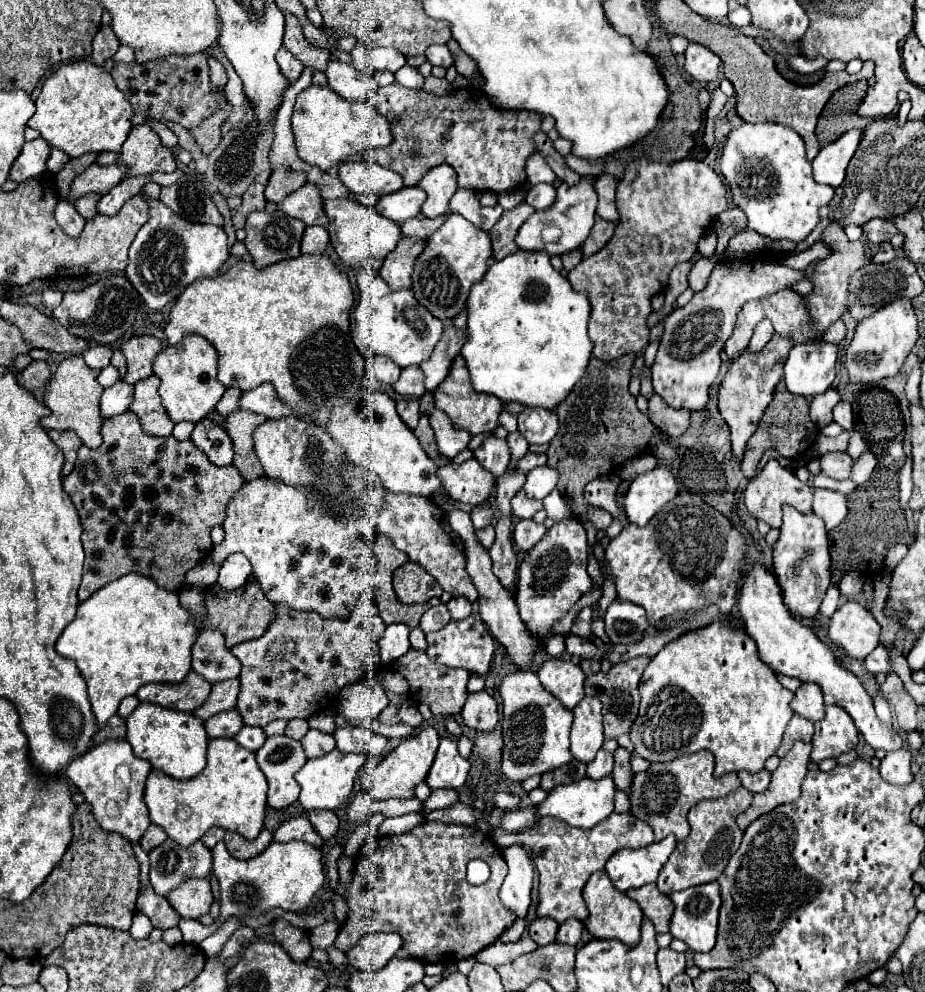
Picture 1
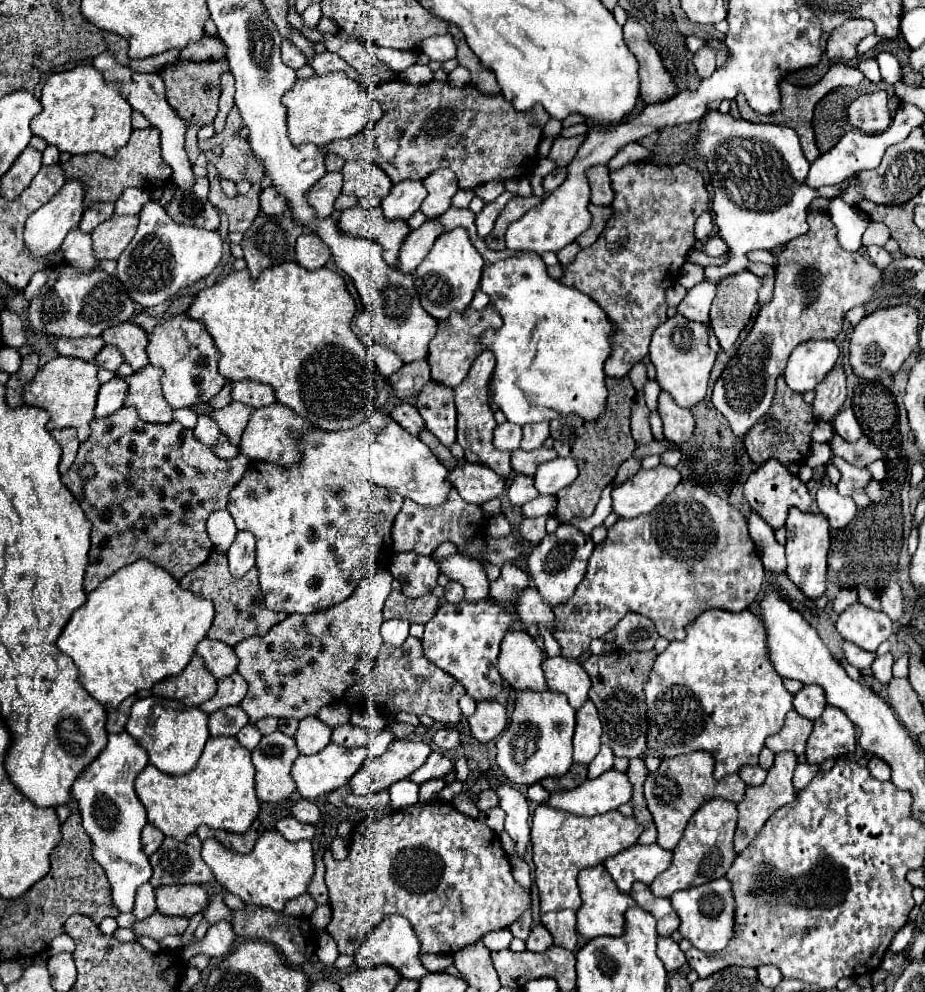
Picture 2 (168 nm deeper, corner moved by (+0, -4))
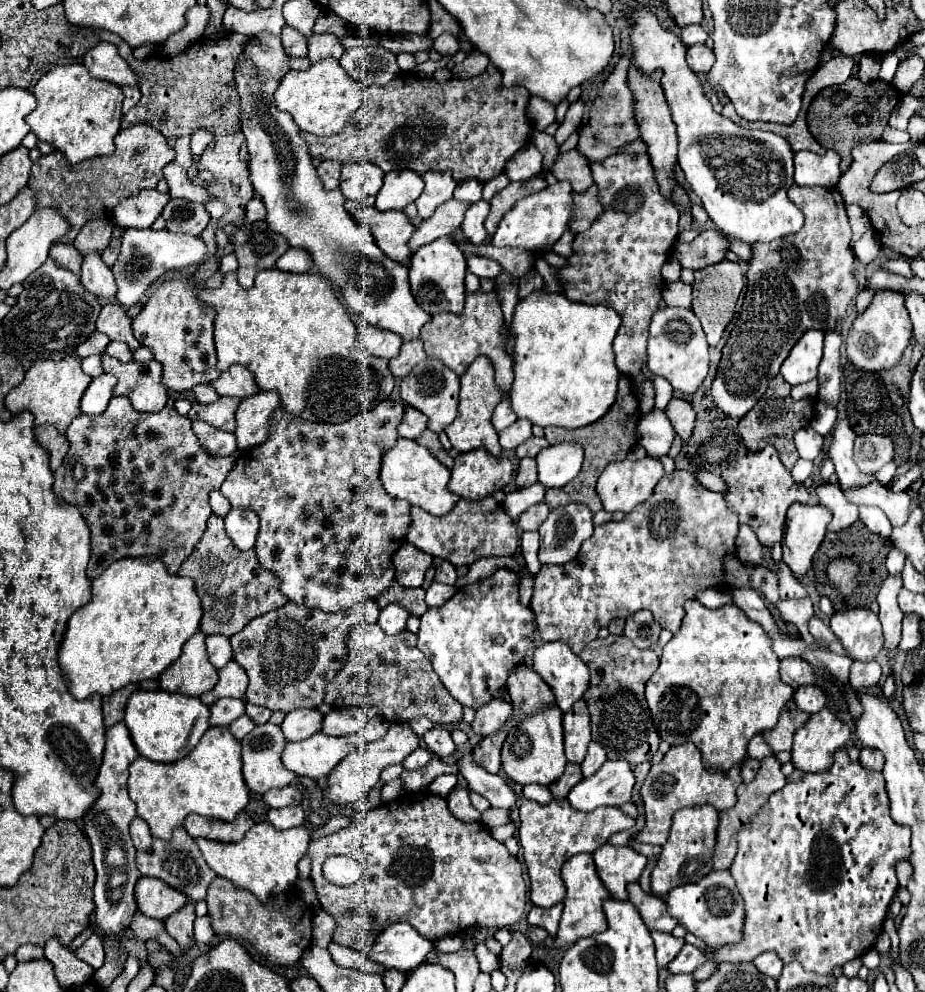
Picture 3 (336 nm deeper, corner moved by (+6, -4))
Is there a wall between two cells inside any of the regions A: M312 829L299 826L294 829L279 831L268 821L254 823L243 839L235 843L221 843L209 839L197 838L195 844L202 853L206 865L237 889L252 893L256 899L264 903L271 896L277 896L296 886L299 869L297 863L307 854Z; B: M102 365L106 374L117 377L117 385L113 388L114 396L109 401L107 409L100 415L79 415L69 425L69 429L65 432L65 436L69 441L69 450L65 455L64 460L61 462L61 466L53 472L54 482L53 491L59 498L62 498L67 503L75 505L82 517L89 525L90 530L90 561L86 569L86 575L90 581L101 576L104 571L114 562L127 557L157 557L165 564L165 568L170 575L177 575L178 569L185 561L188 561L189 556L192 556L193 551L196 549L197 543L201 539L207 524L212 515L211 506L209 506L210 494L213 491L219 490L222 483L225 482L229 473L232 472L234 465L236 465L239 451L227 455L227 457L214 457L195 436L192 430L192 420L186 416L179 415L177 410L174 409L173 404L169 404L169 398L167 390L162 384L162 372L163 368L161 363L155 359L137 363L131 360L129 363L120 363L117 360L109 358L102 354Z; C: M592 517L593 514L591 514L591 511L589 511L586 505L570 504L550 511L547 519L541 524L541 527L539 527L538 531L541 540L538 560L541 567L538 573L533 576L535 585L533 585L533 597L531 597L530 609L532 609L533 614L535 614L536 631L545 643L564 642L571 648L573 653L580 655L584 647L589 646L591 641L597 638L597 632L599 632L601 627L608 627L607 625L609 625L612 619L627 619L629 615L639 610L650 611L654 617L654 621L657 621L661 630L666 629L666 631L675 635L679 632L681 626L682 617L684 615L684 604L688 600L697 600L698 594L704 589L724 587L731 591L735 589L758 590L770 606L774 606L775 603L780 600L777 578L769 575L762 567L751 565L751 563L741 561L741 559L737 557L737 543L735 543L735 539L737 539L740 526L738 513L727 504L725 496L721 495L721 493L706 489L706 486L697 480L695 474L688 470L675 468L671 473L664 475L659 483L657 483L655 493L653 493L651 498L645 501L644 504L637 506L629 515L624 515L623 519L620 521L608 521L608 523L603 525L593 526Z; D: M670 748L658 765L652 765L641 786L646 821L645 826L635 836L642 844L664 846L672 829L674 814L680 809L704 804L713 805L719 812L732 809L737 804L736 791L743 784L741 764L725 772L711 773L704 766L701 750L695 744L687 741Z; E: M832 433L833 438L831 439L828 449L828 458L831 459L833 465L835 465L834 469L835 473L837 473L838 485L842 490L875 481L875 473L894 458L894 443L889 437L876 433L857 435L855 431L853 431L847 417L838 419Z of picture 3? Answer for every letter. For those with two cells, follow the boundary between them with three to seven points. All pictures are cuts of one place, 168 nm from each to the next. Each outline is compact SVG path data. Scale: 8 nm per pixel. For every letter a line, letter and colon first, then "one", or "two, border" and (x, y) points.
A: one
B: two, border (114, 396), (124, 396), (137, 411), (156, 412), (169, 404)
C: two, border (594, 526), (591, 534), (581, 544), (576, 557), (571, 561), (560, 565), (541, 565)
D: one
E: two, border (857, 435), (853, 443), (853, 462), (863, 472), (874, 474)

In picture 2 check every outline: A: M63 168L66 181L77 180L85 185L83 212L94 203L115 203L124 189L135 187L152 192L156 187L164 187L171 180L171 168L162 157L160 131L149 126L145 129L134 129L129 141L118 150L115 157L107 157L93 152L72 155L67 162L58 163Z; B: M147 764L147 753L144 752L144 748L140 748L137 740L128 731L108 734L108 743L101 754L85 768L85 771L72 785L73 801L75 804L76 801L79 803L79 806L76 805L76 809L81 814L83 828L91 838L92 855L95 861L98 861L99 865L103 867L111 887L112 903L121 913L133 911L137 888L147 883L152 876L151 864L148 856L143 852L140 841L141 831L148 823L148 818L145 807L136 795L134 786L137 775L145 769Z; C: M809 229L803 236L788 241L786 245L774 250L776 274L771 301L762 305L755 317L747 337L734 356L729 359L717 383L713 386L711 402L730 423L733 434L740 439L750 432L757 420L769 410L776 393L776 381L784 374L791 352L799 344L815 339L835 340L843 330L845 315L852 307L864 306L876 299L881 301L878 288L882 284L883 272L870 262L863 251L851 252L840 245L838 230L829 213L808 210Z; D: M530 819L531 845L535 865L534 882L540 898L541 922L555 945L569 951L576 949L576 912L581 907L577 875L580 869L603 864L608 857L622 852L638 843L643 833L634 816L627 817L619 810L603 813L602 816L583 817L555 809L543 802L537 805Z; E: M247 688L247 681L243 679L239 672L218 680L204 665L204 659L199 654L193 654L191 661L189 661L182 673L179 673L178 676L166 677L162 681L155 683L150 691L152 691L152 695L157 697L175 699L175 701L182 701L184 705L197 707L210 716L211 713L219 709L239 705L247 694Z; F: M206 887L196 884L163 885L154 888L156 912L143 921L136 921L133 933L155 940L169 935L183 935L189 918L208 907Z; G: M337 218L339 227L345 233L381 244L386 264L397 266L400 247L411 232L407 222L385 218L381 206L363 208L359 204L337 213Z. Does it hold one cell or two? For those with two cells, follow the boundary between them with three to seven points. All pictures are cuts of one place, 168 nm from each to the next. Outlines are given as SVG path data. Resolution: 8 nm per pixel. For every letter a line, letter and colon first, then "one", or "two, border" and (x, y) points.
A: one
B: one
C: one
D: two, border (576, 911), (571, 908), (565, 908), (542, 914)
E: two, border (218, 680), (214, 693), (197, 707)
F: two, border (156, 912), (173, 915), (189, 917)
G: one

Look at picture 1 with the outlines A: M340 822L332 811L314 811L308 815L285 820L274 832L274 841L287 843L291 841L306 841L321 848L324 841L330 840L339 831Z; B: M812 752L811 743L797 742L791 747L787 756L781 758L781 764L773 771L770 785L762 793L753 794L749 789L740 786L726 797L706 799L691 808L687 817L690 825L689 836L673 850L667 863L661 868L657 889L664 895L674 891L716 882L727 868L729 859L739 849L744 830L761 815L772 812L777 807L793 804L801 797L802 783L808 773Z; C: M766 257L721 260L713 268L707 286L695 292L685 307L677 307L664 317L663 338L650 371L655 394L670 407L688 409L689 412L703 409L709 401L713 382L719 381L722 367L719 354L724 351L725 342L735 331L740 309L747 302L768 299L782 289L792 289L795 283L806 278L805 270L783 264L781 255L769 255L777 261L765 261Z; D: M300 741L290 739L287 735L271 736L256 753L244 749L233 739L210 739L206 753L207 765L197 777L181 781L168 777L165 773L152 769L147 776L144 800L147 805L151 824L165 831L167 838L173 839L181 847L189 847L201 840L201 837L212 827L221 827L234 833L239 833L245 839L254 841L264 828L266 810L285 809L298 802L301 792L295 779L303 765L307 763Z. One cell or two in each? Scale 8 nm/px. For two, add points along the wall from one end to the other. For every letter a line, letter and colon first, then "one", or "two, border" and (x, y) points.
A: two, border (307, 815), (307, 819), (314, 830), (324, 840)
B: two, border (754, 794), (748, 807), (735, 820), (736, 824), (743, 830)
C: one
D: two, border (254, 753), (258, 768), (266, 778), (266, 803), (268, 807)

